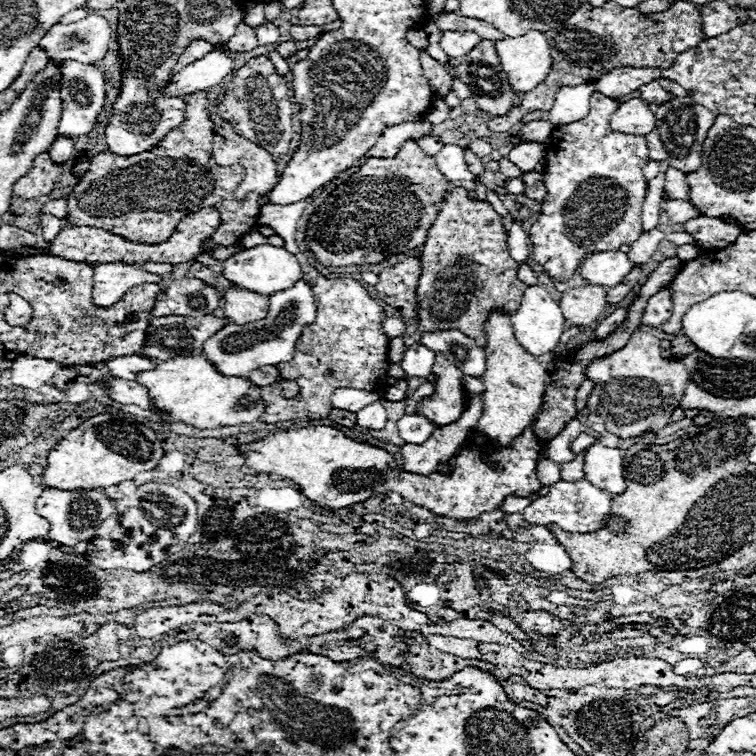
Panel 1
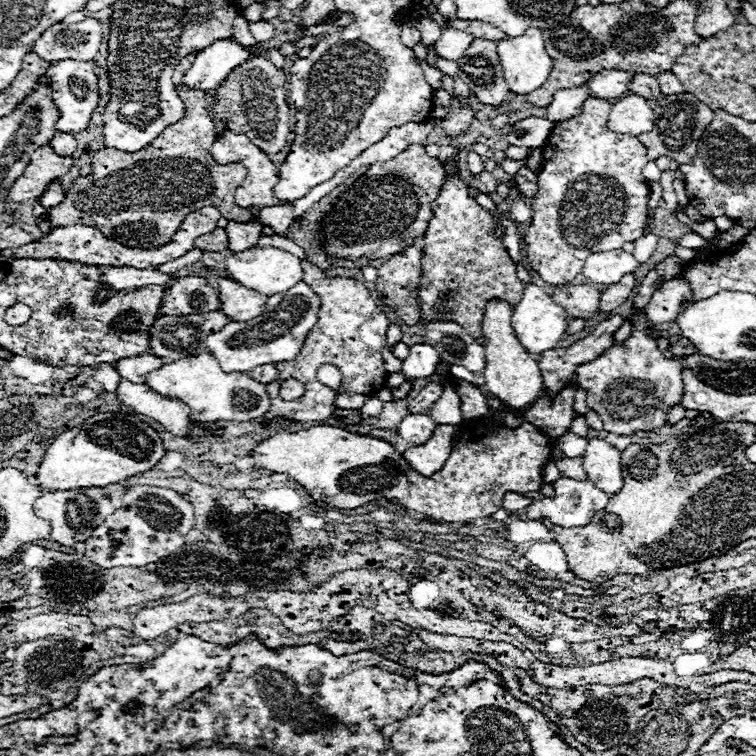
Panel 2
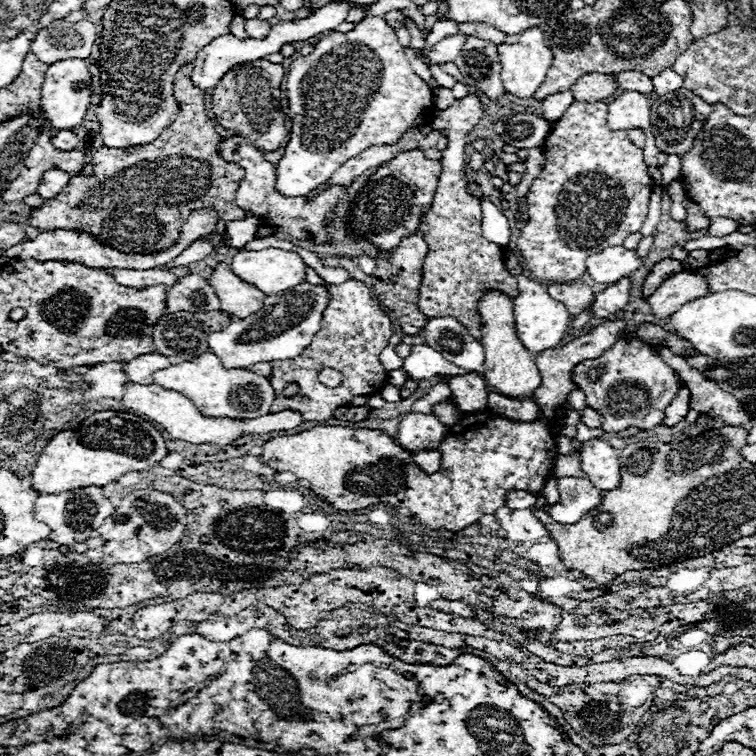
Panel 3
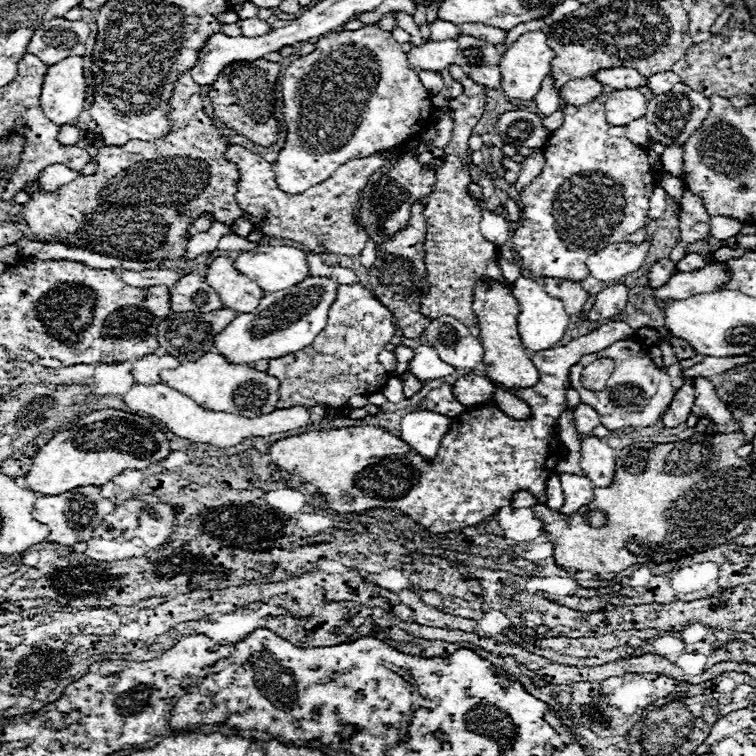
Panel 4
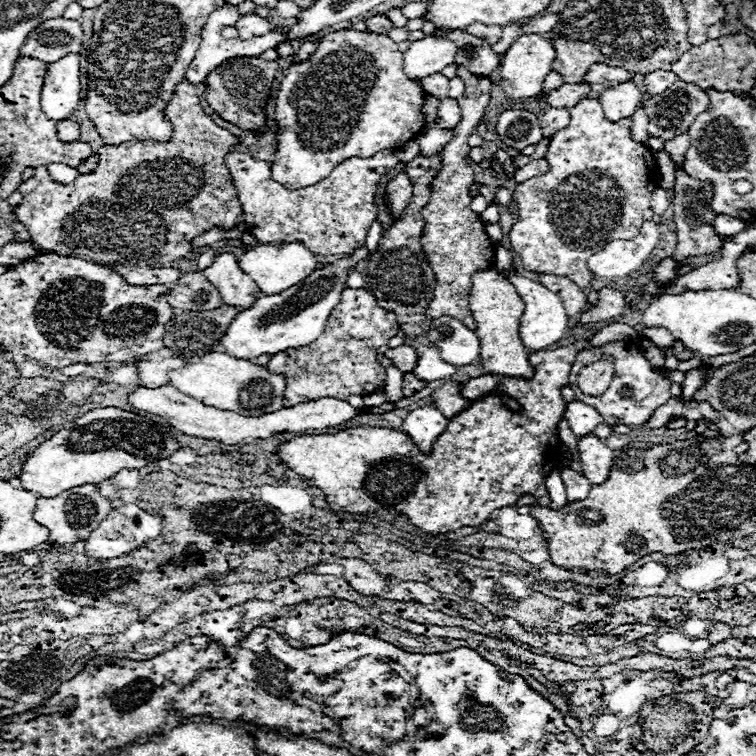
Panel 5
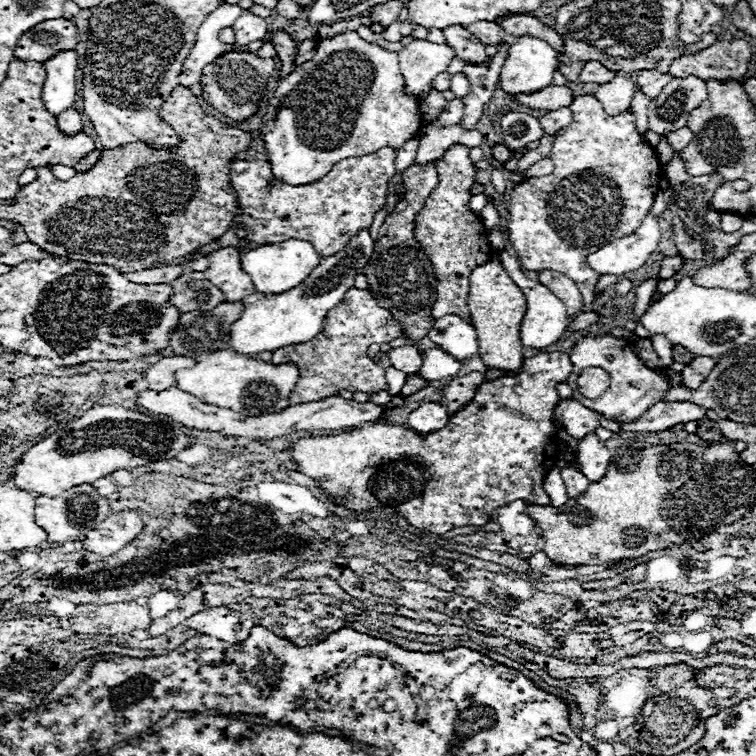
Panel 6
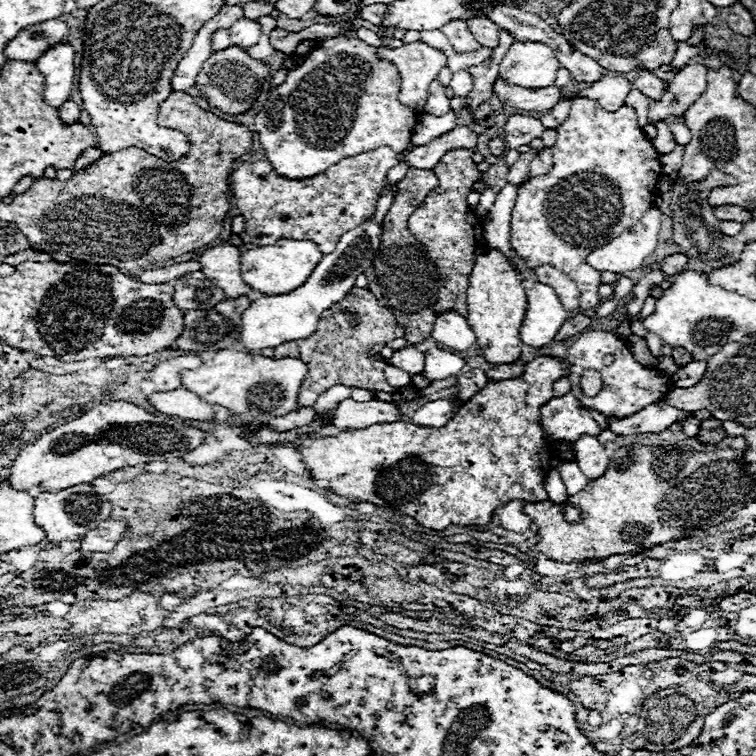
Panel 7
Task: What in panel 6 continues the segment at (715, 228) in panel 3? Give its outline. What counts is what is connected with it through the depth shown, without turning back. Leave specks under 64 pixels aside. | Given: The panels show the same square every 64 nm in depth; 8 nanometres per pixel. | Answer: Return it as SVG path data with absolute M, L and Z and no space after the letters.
M722 214L722 220L720 220L720 230L726 232L726 234L732 234L741 228L743 218L740 216L732 216L732 214Z

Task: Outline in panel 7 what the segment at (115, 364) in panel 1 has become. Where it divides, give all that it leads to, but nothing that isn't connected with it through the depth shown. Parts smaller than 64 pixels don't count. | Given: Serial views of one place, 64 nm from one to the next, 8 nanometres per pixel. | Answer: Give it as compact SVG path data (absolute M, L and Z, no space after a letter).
M178 356L178 358L168 358L160 364L156 364L156 368L152 370L154 388L160 392L180 388L180 372L198 368L200 364L202 364L202 360L198 356Z

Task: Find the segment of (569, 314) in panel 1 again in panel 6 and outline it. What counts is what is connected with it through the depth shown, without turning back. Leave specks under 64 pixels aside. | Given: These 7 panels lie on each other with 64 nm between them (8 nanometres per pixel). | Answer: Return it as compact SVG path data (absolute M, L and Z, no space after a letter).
M542 270L540 272L540 284L552 288L552 292L556 292L556 296L564 302L564 306L568 308L568 314L574 316L582 310L582 294L576 286L576 282L572 282L568 276L560 274L560 272L552 272L552 270Z

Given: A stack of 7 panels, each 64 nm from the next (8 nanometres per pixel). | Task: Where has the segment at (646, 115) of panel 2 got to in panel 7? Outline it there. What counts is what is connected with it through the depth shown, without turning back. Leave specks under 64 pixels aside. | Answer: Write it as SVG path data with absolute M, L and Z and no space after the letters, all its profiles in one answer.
M606 74L602 80L594 82L592 88L580 92L580 96L596 100L608 112L616 112L616 108L622 108L626 104L626 96L630 94L630 90L630 80L620 74Z

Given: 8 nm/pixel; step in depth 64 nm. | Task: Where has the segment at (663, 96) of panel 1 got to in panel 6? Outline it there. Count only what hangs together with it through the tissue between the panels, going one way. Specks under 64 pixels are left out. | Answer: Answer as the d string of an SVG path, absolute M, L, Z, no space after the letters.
M590 60L584 68L582 68L582 74L580 74L580 82L592 82L592 84L606 84L608 80L616 78L618 72L614 70L608 70L606 66L602 66L600 62L596 60Z

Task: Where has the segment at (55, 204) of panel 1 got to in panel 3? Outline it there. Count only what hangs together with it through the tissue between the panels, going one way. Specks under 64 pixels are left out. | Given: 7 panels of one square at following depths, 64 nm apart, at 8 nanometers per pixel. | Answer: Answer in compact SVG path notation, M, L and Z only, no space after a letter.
M56 168L56 170L44 174L44 180L42 180L40 186L38 186L38 194L40 194L44 200L48 200L48 198L56 198L58 192L60 192L68 182L70 182L68 174Z

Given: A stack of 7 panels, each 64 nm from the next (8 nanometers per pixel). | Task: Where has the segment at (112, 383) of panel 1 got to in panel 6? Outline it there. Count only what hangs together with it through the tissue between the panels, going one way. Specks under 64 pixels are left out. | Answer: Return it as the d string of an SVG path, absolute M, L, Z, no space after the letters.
M176 386L166 388L166 390L144 390L140 392L136 404L154 414L164 414L172 422L184 428L190 428L190 430L208 430L208 432L218 432L222 436L244 436L244 438L264 438L264 440L284 436L290 432L300 432L300 430L344 430L350 426L360 426L364 422L374 422L380 414L384 414L382 406L376 406L372 402L352 402L340 396L330 396L318 402L288 406L284 408L284 412L252 418L252 416L242 416L238 412L232 412L228 408L204 404L196 400L196 396L186 394Z

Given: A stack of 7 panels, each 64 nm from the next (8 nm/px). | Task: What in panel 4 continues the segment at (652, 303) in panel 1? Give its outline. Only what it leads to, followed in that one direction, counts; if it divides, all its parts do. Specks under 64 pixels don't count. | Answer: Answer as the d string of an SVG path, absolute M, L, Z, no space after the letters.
M716 262L716 264L706 264L702 270L694 272L678 272L674 274L664 286L656 288L654 298L658 308L664 306L668 300L686 300L688 296L694 294L704 294L704 292L714 292L718 286L726 282L726 264Z

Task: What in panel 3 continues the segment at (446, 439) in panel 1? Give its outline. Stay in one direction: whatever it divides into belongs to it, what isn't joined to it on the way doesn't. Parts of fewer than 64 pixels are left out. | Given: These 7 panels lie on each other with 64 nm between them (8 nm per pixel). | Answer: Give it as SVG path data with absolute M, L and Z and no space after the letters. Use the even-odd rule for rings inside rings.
M466 374L466 376L456 376L444 380L452 394L456 396L456 404L460 412L464 414L474 414L474 412L484 412L486 410L486 396L488 388L482 378L476 374ZM436 448L436 450L428 450L428 452L412 452L414 456L414 462L426 472L426 474L434 474L438 472L440 468L440 462L442 462L442 452Z

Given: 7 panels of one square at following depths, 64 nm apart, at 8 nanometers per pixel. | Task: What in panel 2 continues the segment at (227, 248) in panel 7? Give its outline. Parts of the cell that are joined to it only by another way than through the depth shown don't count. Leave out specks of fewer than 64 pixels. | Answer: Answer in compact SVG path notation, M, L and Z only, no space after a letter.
M228 276L218 278L218 296L222 302L222 312L232 322L246 322L260 316L266 308L266 298L256 290L244 288L242 284L230 280Z

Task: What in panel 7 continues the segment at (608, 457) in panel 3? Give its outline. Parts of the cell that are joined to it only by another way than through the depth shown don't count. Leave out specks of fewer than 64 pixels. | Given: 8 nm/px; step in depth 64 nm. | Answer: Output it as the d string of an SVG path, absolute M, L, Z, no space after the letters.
M582 436L574 442L574 452L576 452L576 462L584 476L588 480L600 478L610 464L610 458L606 456L604 446L594 438L594 436Z

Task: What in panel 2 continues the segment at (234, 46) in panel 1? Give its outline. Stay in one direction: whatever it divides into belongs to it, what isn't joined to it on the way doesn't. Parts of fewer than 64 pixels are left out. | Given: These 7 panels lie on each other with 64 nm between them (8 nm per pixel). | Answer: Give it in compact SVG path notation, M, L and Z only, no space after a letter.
M238 16L236 22L234 22L234 40L238 44L244 44L244 46L254 46L256 44L256 40L252 38L252 32L248 28L248 22L242 16Z

